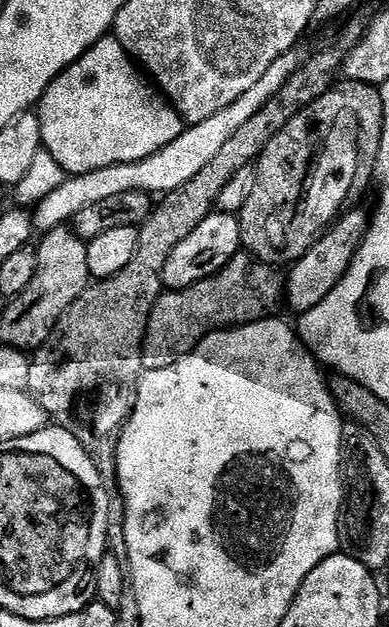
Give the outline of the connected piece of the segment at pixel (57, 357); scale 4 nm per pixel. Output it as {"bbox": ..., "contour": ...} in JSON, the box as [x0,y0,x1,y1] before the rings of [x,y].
{"bbox":[26,16,369,562],"contour":[[[354,16],[350,17],[352,20],[344,26],[343,33],[339,36],[340,49],[323,48],[320,52],[313,53],[312,56],[308,55],[301,67],[285,82],[285,86],[281,86],[281,90],[277,90],[277,94],[273,94],[273,98],[269,98],[267,105],[261,110],[257,110],[257,114],[253,114],[253,118],[249,118],[249,122],[245,122],[245,126],[240,126],[234,132],[233,138],[229,138],[229,142],[225,142],[225,147],[194,178],[189,178],[189,182],[185,182],[185,186],[179,191],[166,193],[160,199],[163,201],[160,204],[158,201],[152,207],[146,222],[138,225],[137,250],[133,254],[129,266],[125,266],[125,270],[121,270],[121,274],[117,274],[113,278],[97,280],[88,284],[77,298],[77,302],[73,302],[65,310],[65,314],[57,322],[53,334],[49,334],[47,341],[41,347],[36,348],[30,357],[29,386],[26,391],[46,410],[48,417],[56,425],[67,428],[73,434],[73,438],[77,438],[77,442],[81,442],[81,446],[87,451],[89,458],[93,458],[93,466],[97,466],[97,474],[101,474],[103,483],[107,485],[107,495],[109,496],[109,514],[105,517],[107,550],[120,562],[126,561],[127,543],[125,542],[125,518],[123,517],[125,506],[123,494],[119,491],[119,485],[116,483],[119,471],[115,455],[119,452],[119,439],[123,433],[123,426],[137,406],[139,379],[143,377],[145,371],[143,339],[149,326],[149,314],[153,310],[157,298],[165,291],[163,287],[165,262],[169,262],[169,254],[173,254],[173,250],[177,250],[177,246],[183,239],[189,238],[189,234],[193,234],[193,230],[197,230],[197,226],[201,226],[201,222],[205,222],[205,218],[216,211],[221,198],[221,190],[225,190],[225,186],[229,186],[229,182],[233,182],[233,178],[243,167],[254,164],[265,150],[265,146],[269,146],[269,142],[273,142],[273,138],[277,138],[277,134],[281,134],[281,130],[285,130],[285,126],[294,116],[301,114],[301,110],[305,110],[305,106],[317,102],[317,98],[321,98],[333,87],[332,81],[336,79],[336,77],[334,78],[335,72],[337,76],[342,69],[345,54],[359,45],[359,39],[367,33],[369,27],[366,19],[363,21],[361,17]]]}

